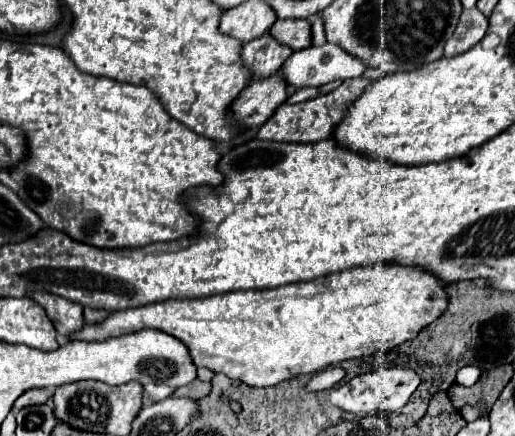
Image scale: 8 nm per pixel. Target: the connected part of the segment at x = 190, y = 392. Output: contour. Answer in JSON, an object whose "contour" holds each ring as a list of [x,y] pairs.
{"contour":[[[195,378],[191,384],[177,388],[177,390],[173,392],[173,396],[177,396],[177,398],[185,396],[185,398],[191,398],[191,400],[199,400],[199,398],[207,396],[209,392],[211,392],[211,384],[199,380],[199,378]]]}

